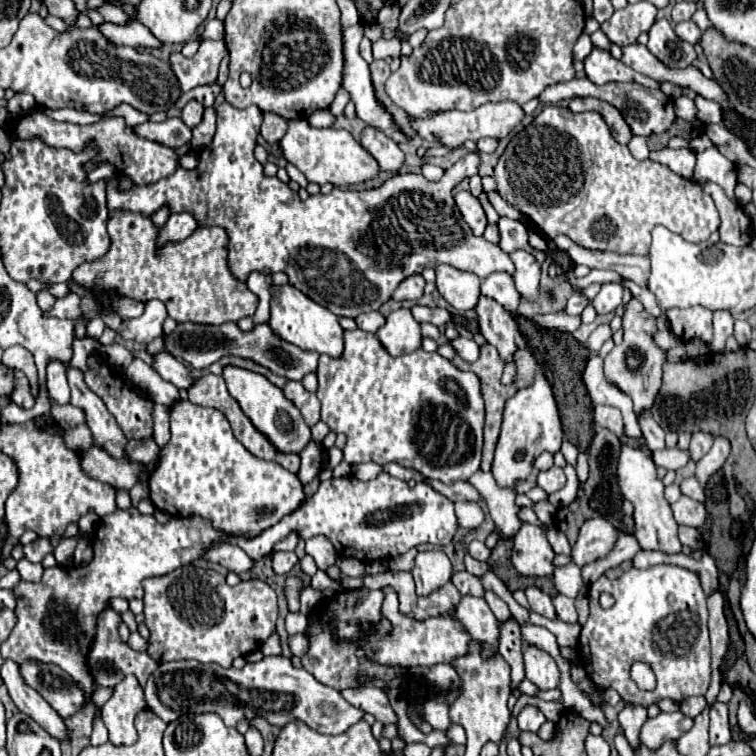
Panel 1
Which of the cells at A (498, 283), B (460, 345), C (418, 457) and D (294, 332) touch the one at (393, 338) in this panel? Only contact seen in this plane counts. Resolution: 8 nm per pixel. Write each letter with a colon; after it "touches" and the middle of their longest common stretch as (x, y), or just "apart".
A: apart
B: apart
C: touches (388, 351)
D: apart

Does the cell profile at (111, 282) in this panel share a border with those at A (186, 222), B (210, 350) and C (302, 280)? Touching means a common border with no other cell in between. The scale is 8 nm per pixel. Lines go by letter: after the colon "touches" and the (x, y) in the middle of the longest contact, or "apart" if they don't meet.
A: touches (171, 243)
B: touches (207, 323)
C: touches (226, 250)

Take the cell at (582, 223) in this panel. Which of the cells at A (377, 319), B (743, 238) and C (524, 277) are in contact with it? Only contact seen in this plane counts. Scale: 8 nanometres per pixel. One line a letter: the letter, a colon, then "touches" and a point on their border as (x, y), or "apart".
A: apart
B: touches (713, 202)
C: apart

